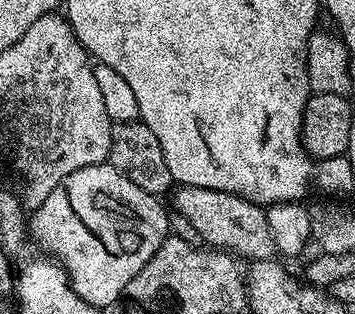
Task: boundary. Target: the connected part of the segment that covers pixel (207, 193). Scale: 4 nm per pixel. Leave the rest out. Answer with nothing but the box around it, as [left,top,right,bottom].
[171,184,277,260]

